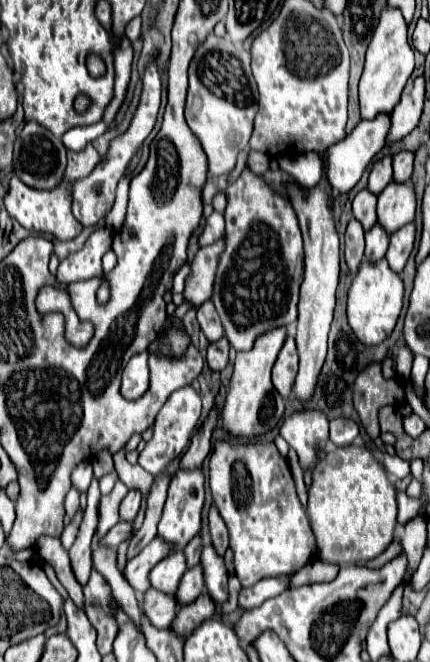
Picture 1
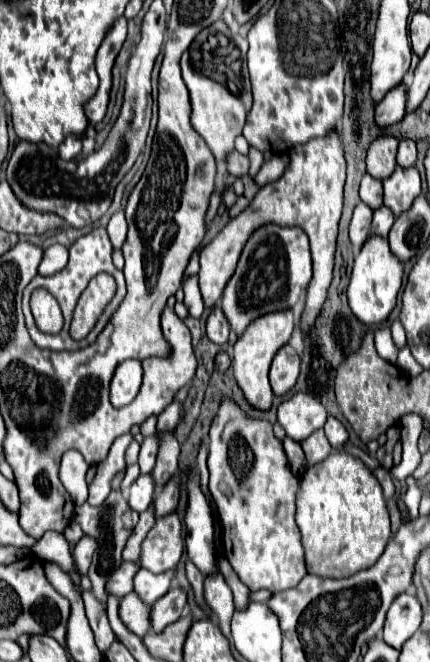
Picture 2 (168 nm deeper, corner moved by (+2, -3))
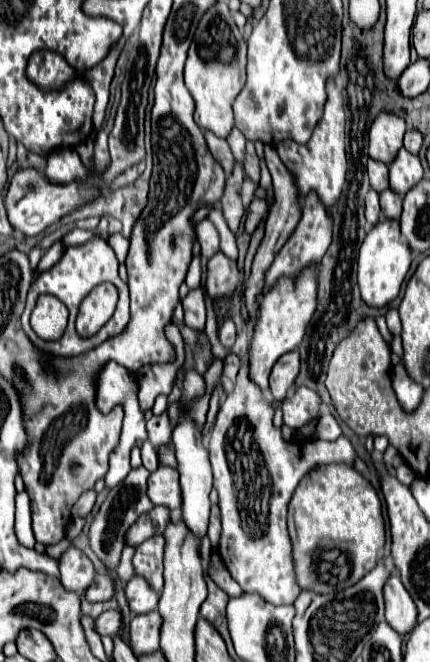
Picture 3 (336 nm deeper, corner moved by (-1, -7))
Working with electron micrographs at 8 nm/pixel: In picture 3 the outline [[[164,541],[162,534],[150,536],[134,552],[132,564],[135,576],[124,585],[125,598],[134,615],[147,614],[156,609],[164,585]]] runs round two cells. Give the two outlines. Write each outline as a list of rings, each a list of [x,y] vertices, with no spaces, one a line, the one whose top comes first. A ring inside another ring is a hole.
[[[162,534],[150,536],[137,546],[133,559],[135,575],[141,576],[155,592],[160,593],[164,585],[162,557],[165,538]]]
[[[133,576],[124,586],[127,604],[134,615],[147,614],[156,609],[160,593],[152,590],[141,576]]]

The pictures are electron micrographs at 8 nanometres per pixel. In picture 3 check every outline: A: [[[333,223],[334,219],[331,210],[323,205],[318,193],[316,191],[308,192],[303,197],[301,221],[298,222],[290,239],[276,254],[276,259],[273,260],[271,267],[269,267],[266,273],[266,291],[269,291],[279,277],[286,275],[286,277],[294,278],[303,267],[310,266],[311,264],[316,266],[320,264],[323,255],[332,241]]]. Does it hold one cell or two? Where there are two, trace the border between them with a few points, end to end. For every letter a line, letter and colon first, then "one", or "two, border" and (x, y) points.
A: one

